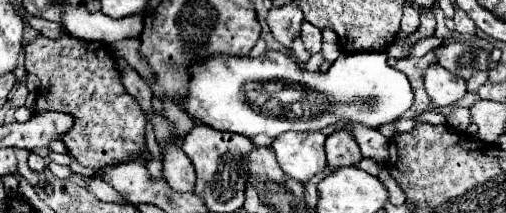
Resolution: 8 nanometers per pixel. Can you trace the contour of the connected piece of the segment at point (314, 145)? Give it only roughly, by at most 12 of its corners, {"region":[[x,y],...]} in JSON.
{"region":[[321,132],[271,144],[281,170],[307,182],[325,168]]}

